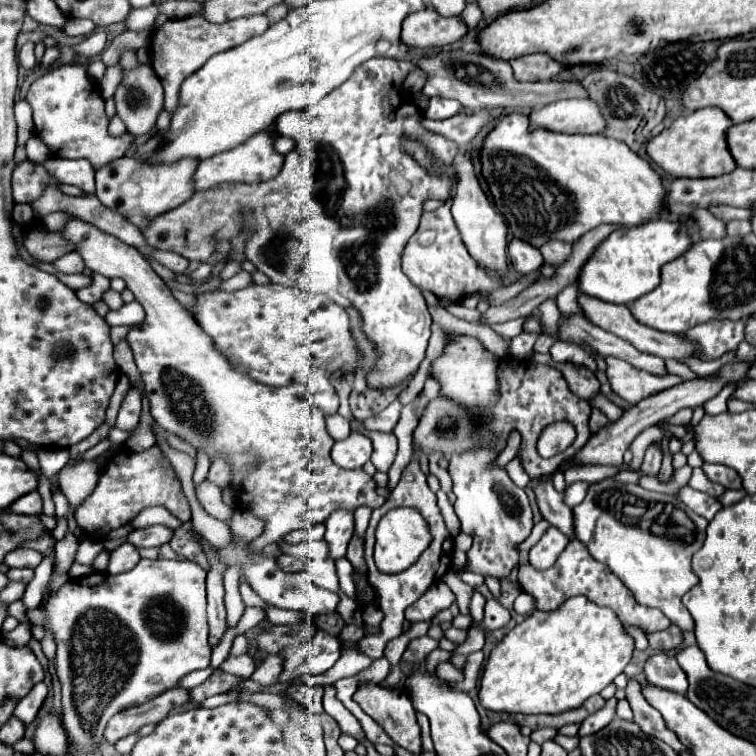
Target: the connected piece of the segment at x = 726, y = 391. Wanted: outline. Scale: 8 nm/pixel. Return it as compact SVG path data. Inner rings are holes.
M744 378L736 384L725 386L717 396L703 404L705 413L709 415L718 415L722 412L725 412L727 410L727 401L729 397L747 380L747 378Z

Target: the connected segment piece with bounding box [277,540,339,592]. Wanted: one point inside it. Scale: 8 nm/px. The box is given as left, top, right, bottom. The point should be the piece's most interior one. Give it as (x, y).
(321, 569)

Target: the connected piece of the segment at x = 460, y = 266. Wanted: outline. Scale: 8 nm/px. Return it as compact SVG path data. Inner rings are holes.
M452 199L435 212L423 214L417 232L403 250L403 272L417 288L421 288L421 292L431 292L437 298L447 298L451 302L463 300L475 292L493 292L503 288L503 284L495 284L495 280L491 280L491 276L487 276L487 272L471 260L471 254L467 252L467 246L463 244L459 228L451 216L451 205Z

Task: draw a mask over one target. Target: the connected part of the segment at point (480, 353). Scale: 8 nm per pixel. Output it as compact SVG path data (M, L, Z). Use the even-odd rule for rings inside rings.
M463 336L463 340L453 340L441 358L437 358L431 366L431 374L441 382L441 392L469 408L483 408L483 412L493 404L495 400L495 388L497 388L497 356L487 352L485 346L473 338Z

